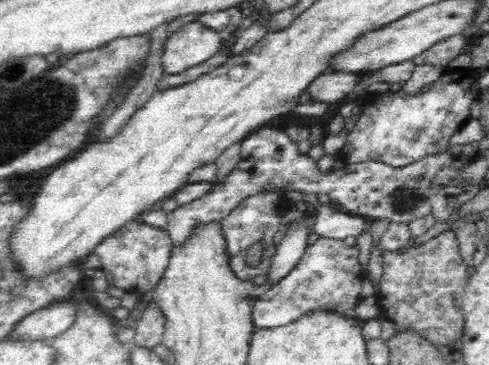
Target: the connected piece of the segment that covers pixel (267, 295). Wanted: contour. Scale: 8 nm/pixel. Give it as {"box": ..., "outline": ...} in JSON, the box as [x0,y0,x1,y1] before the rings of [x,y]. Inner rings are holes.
{"box":[251,237,365,327],"outline":[[[321,237],[315,239],[313,245],[307,245],[303,256],[295,263],[295,266],[286,274],[283,274],[277,281],[267,284],[261,288],[261,293],[257,294],[251,310],[251,324],[254,327],[277,327],[289,323],[297,315],[305,310],[313,308],[324,308],[322,305],[327,302],[341,302],[345,304],[347,311],[337,311],[341,314],[352,313],[348,311],[350,305],[362,299],[363,280],[365,273],[361,269],[361,245],[347,245],[342,239]]]}

